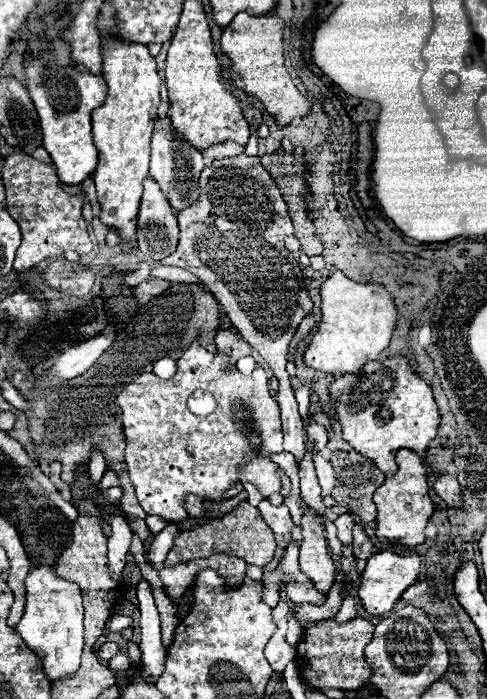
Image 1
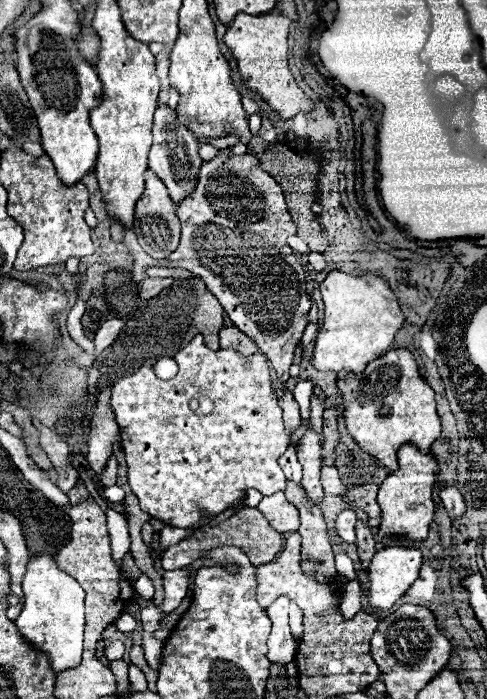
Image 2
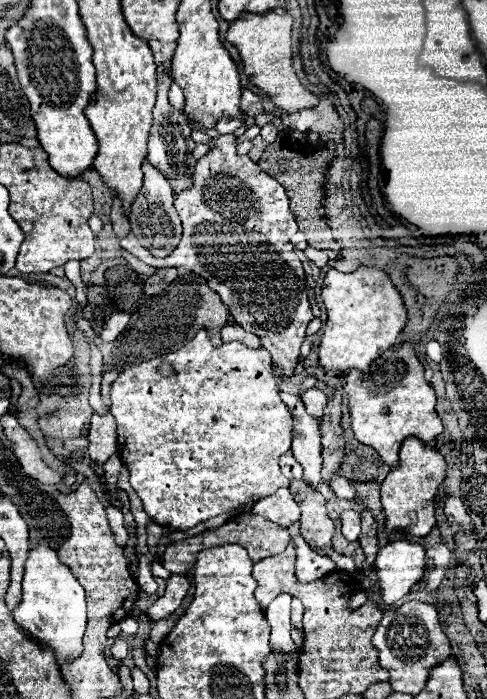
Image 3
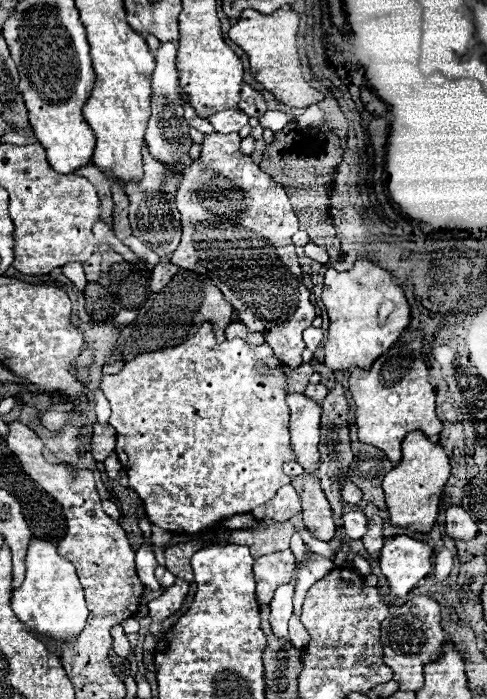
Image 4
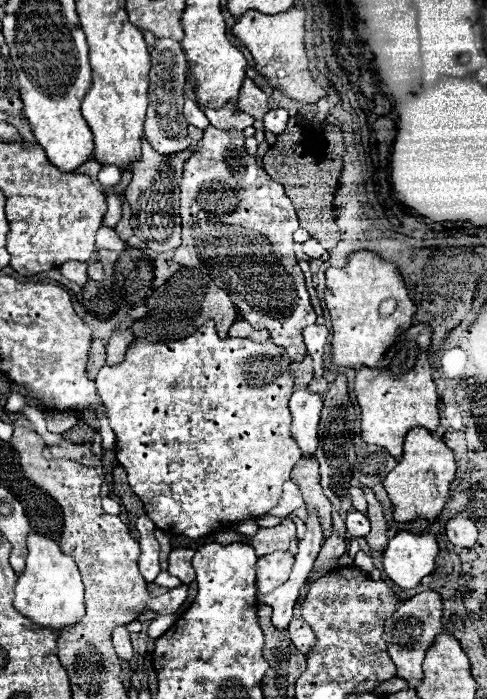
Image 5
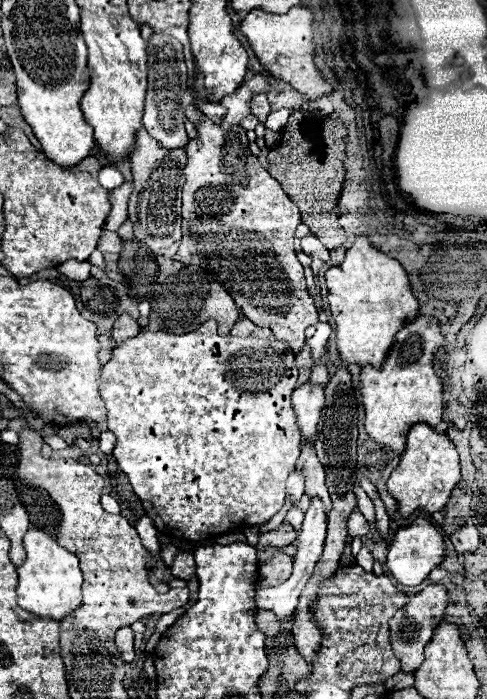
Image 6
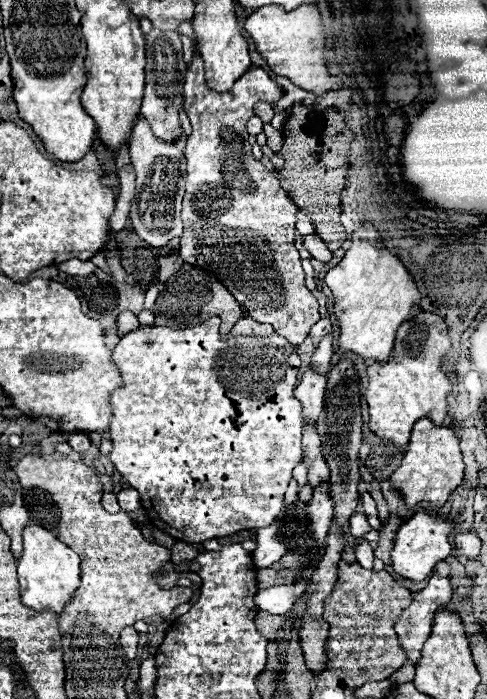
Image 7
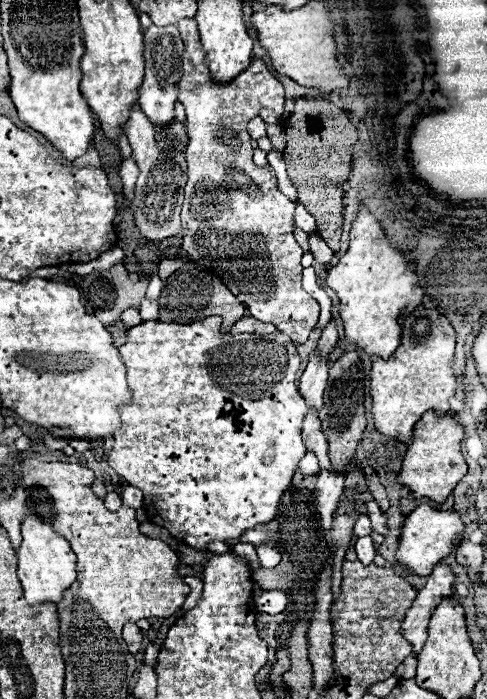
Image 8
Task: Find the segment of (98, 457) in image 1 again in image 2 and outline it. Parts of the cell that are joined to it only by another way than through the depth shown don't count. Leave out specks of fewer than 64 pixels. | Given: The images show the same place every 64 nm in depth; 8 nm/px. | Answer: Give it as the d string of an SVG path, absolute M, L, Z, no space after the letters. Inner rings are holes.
M106 390L100 394L100 402L96 406L96 414L92 418L92 432L88 436L88 466L92 468L92 472L98 476L104 468L106 462L110 458L110 444L116 440L119 435L119 426L114 420L114 412L110 407L111 391Z

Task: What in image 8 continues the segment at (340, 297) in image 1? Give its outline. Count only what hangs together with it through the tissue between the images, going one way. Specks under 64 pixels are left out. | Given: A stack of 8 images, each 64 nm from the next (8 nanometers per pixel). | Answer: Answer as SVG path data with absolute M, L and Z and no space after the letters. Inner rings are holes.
M362 206L350 230L348 252L340 262L328 270L328 286L340 298L340 318L344 324L344 338L350 346L360 348L370 356L390 358L400 342L400 316L402 310L414 312L424 298L418 286L416 272L408 270L408 262L382 232L376 218Z

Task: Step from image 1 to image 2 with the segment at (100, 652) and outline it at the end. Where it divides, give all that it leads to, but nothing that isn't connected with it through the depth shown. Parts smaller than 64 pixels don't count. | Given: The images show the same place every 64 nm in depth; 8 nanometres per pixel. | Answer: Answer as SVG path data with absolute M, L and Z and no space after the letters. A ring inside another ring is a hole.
M122 640L110 642L110 644L104 648L104 656L106 656L110 662L122 658L122 656L124 656L124 642L122 642Z

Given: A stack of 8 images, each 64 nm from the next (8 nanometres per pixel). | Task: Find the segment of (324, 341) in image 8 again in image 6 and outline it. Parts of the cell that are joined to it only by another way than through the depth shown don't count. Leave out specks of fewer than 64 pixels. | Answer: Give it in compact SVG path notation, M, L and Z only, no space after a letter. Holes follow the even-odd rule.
M322 362L320 366L314 366L314 368L312 368L310 384L318 384L318 386L322 386L322 388L328 384L328 372L326 372L326 366L324 366L324 362Z

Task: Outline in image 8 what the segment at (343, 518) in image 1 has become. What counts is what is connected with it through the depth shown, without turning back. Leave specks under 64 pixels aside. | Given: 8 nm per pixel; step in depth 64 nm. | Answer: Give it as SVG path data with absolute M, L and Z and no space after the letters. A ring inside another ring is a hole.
M360 514L360 516L356 518L352 534L354 534L356 538L360 538L360 536L370 536L370 534L372 534L372 528L370 528L370 520L368 520L368 516L366 516L366 514Z

